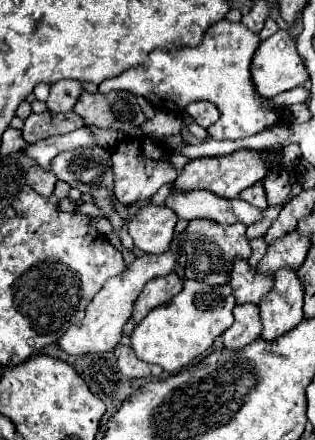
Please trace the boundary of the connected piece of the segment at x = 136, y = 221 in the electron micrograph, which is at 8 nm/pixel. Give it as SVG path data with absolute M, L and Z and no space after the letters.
M145 205L131 219L127 231L137 249L145 253L163 253L173 241L177 221L179 217L175 217L175 213L165 205Z

